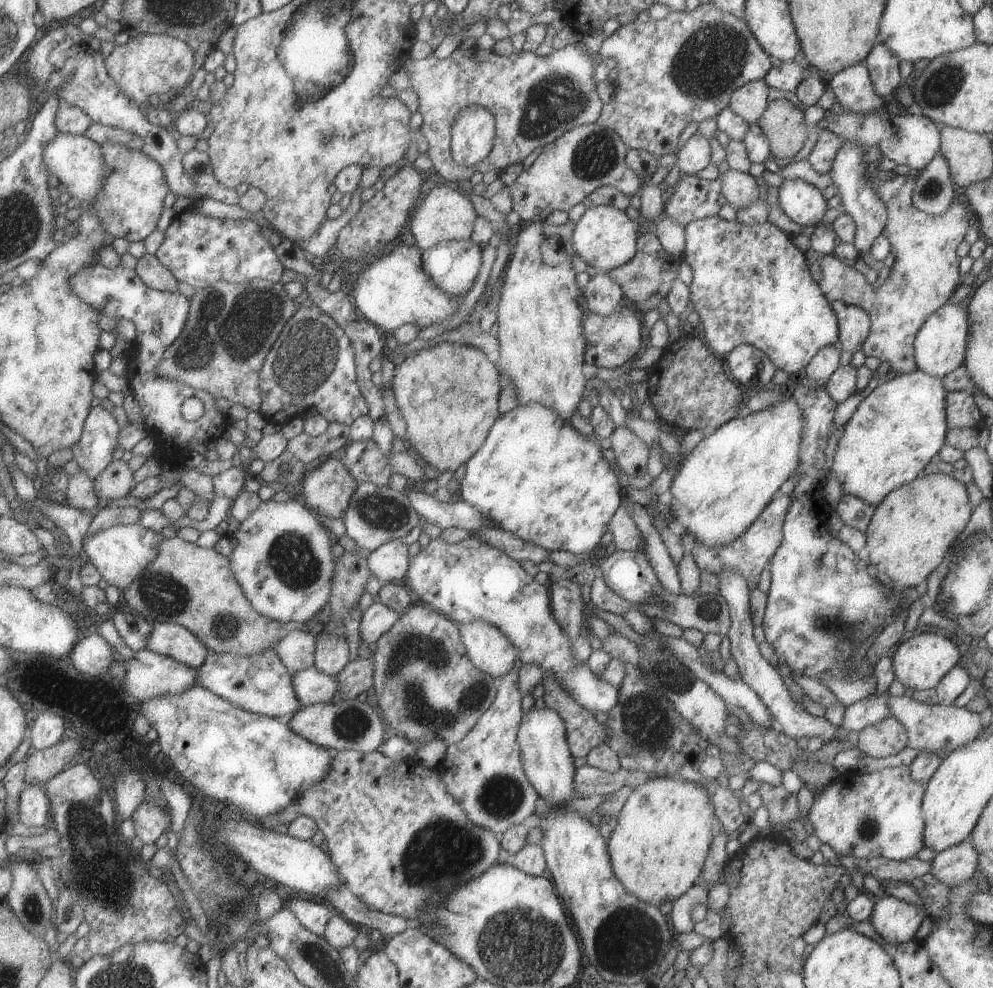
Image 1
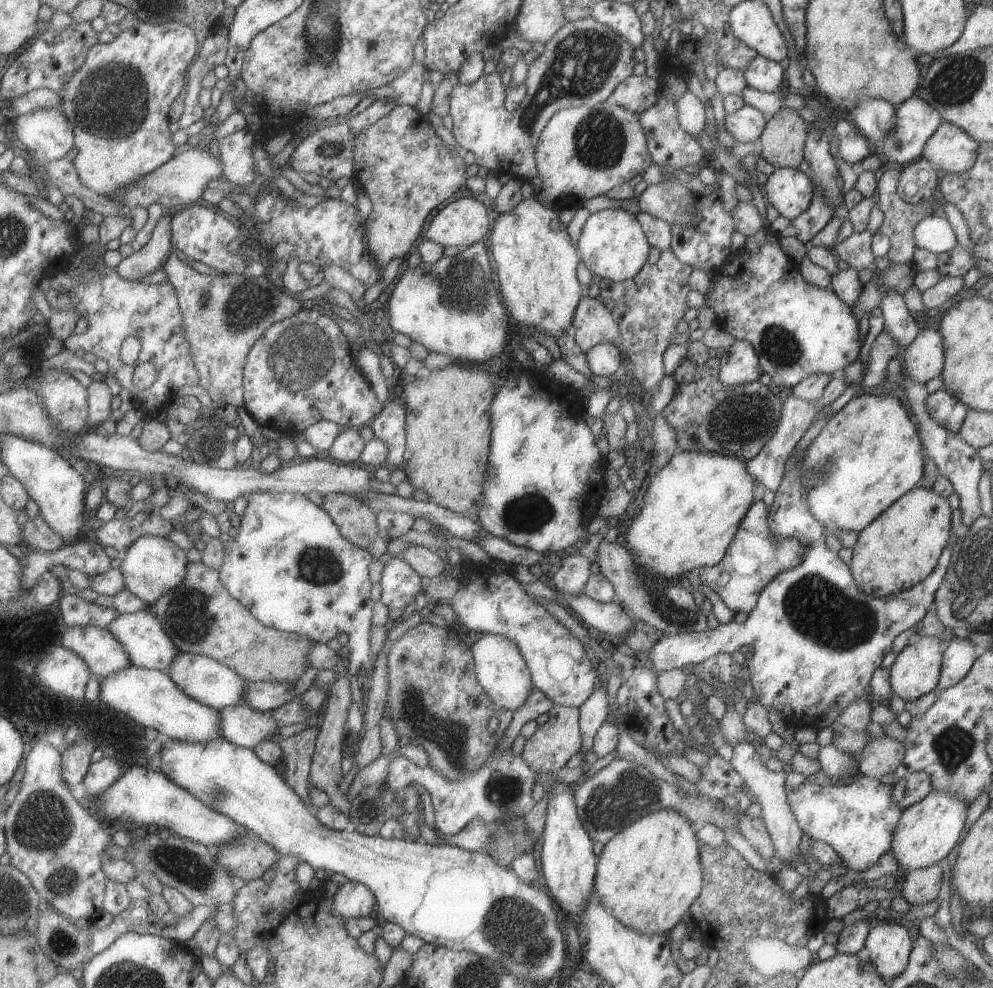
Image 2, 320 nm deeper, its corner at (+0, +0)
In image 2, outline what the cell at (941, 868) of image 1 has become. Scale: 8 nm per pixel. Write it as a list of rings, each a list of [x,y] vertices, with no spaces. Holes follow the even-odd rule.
[[[939,864],[909,871],[903,880],[900,895],[909,906],[929,904],[938,897],[942,871]]]

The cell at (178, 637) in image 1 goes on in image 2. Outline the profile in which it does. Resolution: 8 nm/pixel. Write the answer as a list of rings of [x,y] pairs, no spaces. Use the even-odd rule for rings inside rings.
[[[147,611],[121,613],[108,628],[126,648],[133,665],[169,672],[169,667],[179,650],[157,615],[153,616]]]

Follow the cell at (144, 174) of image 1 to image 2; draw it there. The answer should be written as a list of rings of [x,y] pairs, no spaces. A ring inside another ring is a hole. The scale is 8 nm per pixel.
[[[177,20],[164,24],[138,21],[111,43],[98,43],[87,53],[84,65],[66,84],[62,111],[75,131],[77,150],[73,162],[83,184],[100,195],[114,195],[121,187],[152,173],[175,157],[177,145],[171,141],[172,104],[188,84],[188,70],[200,54],[196,30]]]

